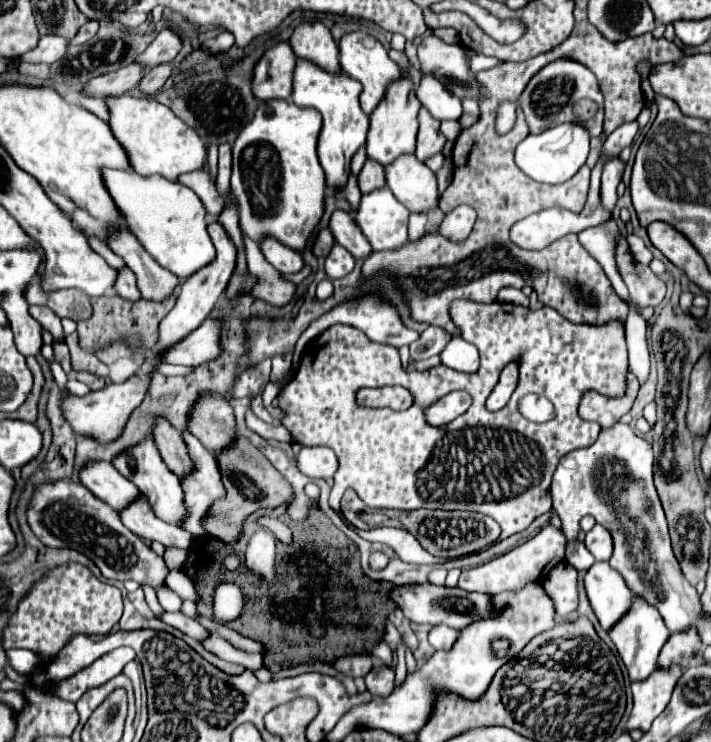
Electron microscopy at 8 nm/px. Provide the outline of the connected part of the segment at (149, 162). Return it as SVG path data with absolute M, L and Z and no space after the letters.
M104 97L104 103L110 111L110 129L118 143L126 149L130 159L130 167L140 175L162 175L170 181L176 181L178 175L202 169L206 165L206 145L198 137L198 133L182 119L178 119L166 105L158 103L156 99L146 97Z

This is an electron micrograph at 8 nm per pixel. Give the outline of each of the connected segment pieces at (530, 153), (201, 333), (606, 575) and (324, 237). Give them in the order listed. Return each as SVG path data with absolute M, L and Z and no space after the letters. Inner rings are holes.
M562 123L552 129L542 131L540 135L528 135L516 147L516 165L534 181L558 185L568 181L578 173L578 169L586 163L590 145L590 133L580 123Z
M208 317L196 331L192 331L190 337L170 347L170 351L162 355L162 363L194 367L204 361L216 359L220 351L220 321Z
M606 561L594 563L588 569L584 585L600 625L610 631L610 627L614 627L614 623L618 623L630 609L632 591L626 587L622 575L618 575Z
M320 229L320 233L318 233L316 239L314 239L312 253L314 253L316 257L326 257L332 245L334 245L334 237L332 237L330 229Z

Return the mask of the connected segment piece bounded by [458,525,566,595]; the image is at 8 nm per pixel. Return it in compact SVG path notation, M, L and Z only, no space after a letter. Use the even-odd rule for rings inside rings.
M548 525L536 537L514 547L506 555L496 557L480 567L462 569L460 579L458 579L458 587L464 591L470 591L470 593L474 591L474 593L486 593L486 595L522 589L530 581L542 581L554 565L562 563L564 561L564 547L566 547L566 537L562 535L562 531L558 531L554 525Z

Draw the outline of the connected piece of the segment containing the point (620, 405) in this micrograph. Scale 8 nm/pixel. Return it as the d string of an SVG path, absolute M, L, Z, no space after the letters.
M628 369L626 373L626 395L618 397L618 399L608 399L604 395L598 395L596 391L586 391L586 395L582 397L582 403L578 407L578 415L586 421L596 421L600 427L612 427L624 413L630 411L632 403L634 403L637 394L638 379L636 375Z

